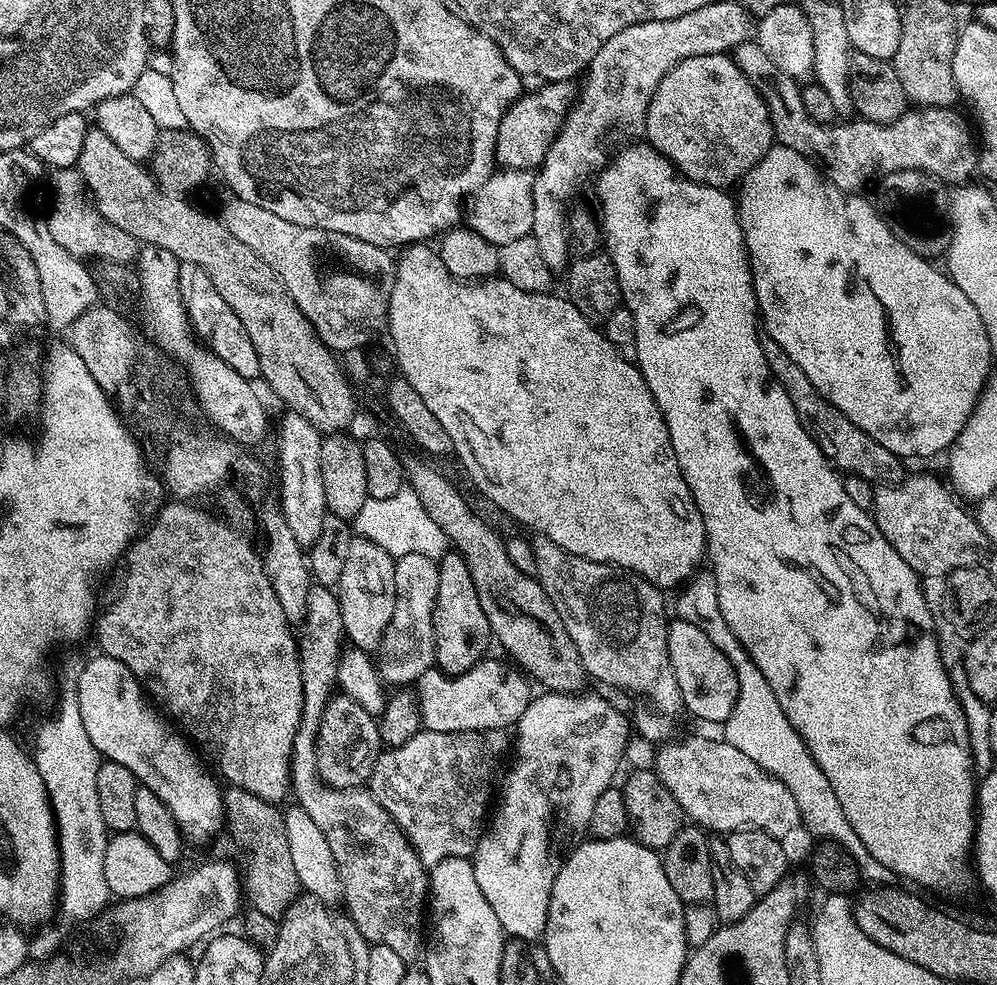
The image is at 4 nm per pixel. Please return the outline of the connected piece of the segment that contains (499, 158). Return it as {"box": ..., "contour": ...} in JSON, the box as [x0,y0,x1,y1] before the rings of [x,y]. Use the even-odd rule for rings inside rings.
{"box":[496,80,578,169],"contour":[[[572,80],[545,82],[540,90],[521,94],[508,107],[498,126],[496,164],[501,169],[539,169],[546,158],[546,150],[550,150],[550,146],[556,140],[556,132],[572,109],[572,101],[577,95],[578,88]]]}

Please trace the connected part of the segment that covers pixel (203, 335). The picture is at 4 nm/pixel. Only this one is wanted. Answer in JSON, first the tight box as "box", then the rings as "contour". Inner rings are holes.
{"box":[184,270,260,381],"contour":[[[196,270],[191,274],[193,276],[189,280],[187,277],[186,280],[184,307],[188,309],[188,320],[192,324],[195,339],[207,351],[213,352],[234,374],[240,374],[246,380],[255,381],[260,376],[258,354],[254,354],[254,342],[250,342],[250,334],[246,334],[246,326],[242,326],[238,314],[234,314],[234,310],[226,306],[222,294],[214,290],[214,282],[210,282],[205,272]]]}

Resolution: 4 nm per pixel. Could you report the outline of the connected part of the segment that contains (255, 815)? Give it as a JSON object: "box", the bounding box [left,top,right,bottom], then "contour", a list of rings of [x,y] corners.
{"box":[224,787,302,920],"contour":[[[229,787],[224,792],[224,819],[226,832],[242,851],[248,852],[248,858],[242,863],[242,884],[247,901],[249,898],[264,917],[278,920],[302,890],[291,860],[281,811],[249,791]]]}

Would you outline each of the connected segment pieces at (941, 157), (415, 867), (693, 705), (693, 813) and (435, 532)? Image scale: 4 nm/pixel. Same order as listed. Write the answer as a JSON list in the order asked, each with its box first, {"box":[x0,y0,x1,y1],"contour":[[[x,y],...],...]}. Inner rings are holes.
[{"box":[734,38,980,193],"contour":[[[749,38],[737,46],[734,49],[734,59],[738,70],[750,78],[750,86],[754,86],[754,90],[762,94],[762,102],[766,102],[775,143],[785,144],[790,150],[798,150],[798,154],[823,166],[828,179],[843,192],[859,193],[864,190],[860,188],[866,187],[871,180],[879,181],[895,172],[915,168],[928,172],[945,185],[952,184],[951,186],[963,186],[977,175],[980,163],[978,140],[973,125],[968,125],[956,113],[955,107],[916,106],[889,124],[875,124],[859,118],[851,122],[819,124],[810,118],[810,114],[806,114],[806,106],[802,106],[798,80],[778,70],[776,63],[765,55],[755,39]]]},{"box":[290,583,429,962],"contour":[[[313,583],[312,589],[306,594],[306,618],[298,632],[304,705],[302,706],[302,718],[298,722],[298,734],[294,734],[290,792],[293,797],[296,795],[295,803],[298,807],[306,810],[310,818],[314,818],[318,830],[322,830],[326,843],[330,845],[330,854],[334,854],[334,862],[342,878],[344,887],[342,904],[346,909],[346,915],[352,919],[354,926],[358,926],[358,930],[364,935],[369,945],[386,946],[394,950],[398,958],[402,958],[405,962],[412,962],[415,961],[412,959],[416,955],[416,959],[421,955],[426,944],[426,920],[425,917],[423,920],[420,915],[423,912],[425,915],[426,912],[429,873],[412,848],[411,842],[404,836],[404,832],[375,800],[371,792],[364,790],[357,794],[347,788],[331,788],[318,774],[318,754],[316,753],[318,726],[322,726],[322,714],[338,688],[336,683],[338,662],[345,644],[346,637],[342,626],[339,595],[331,588],[324,588],[320,584]]]},{"box":[668,618,738,725],"contour":[[[676,618],[668,626],[668,658],[674,679],[678,682],[678,690],[682,692],[682,702],[687,715],[697,716],[708,724],[723,725],[730,718],[734,702],[738,698],[736,668],[728,661],[726,654],[722,654],[722,650],[718,650],[718,646],[714,646],[714,642],[710,642],[710,638],[706,638],[706,634],[698,630],[698,626],[690,626],[690,622]]]},{"box":[654,736,801,838],"contour":[[[688,736],[685,740],[676,738],[671,742],[665,742],[659,745],[655,752],[654,771],[658,778],[662,778],[662,786],[666,786],[670,794],[674,794],[678,806],[693,825],[712,834],[727,834],[738,832],[742,828],[753,828],[777,838],[785,838],[784,836],[790,835],[795,828],[801,827],[798,802],[794,802],[790,790],[786,790],[786,786],[778,782],[778,778],[762,770],[758,762],[746,758],[742,750],[734,750],[734,746],[730,746],[727,740],[707,740],[704,736]]]},{"box":[354,487,450,561],"contour":[[[402,487],[398,494],[390,498],[374,498],[363,503],[362,509],[356,515],[354,532],[361,540],[374,542],[382,550],[386,550],[394,558],[406,554],[426,554],[426,558],[439,561],[450,545],[446,534],[442,534],[442,526],[426,514],[426,506],[418,502],[418,494],[410,487]]]}]

